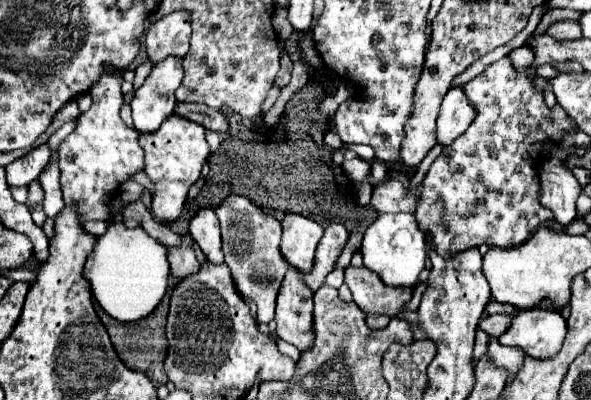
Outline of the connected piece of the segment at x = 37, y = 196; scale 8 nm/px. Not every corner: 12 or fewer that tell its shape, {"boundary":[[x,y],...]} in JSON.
{"boundary":[[39,180],[29,184],[29,200],[27,206],[43,200],[43,190]]}

